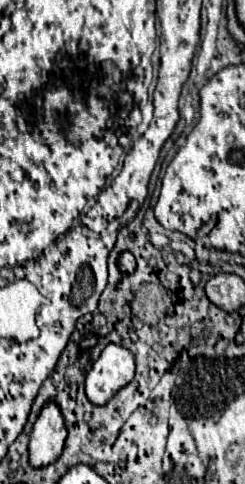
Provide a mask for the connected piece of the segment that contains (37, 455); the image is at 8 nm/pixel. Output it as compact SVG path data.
M48 402L32 432L30 432L30 444L28 444L28 462L32 468L44 468L58 460L62 454L66 440L66 426L64 418L54 402Z

